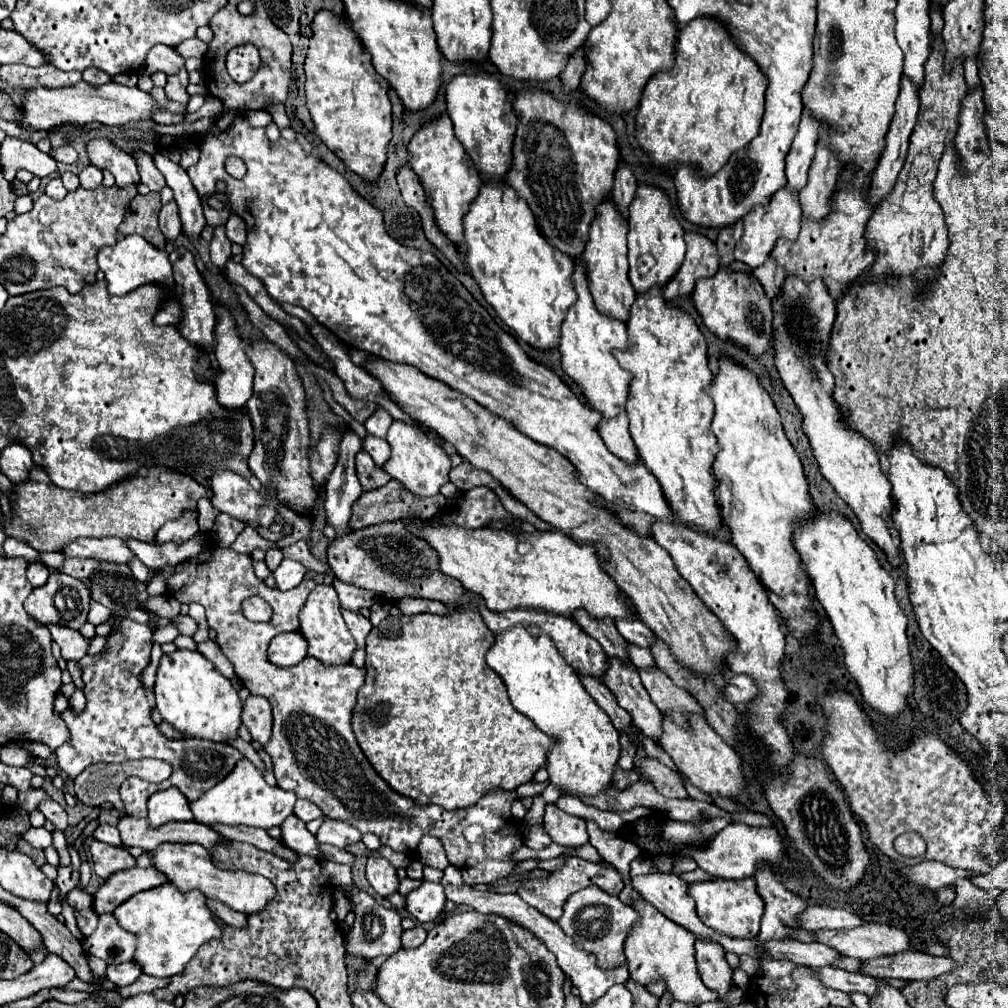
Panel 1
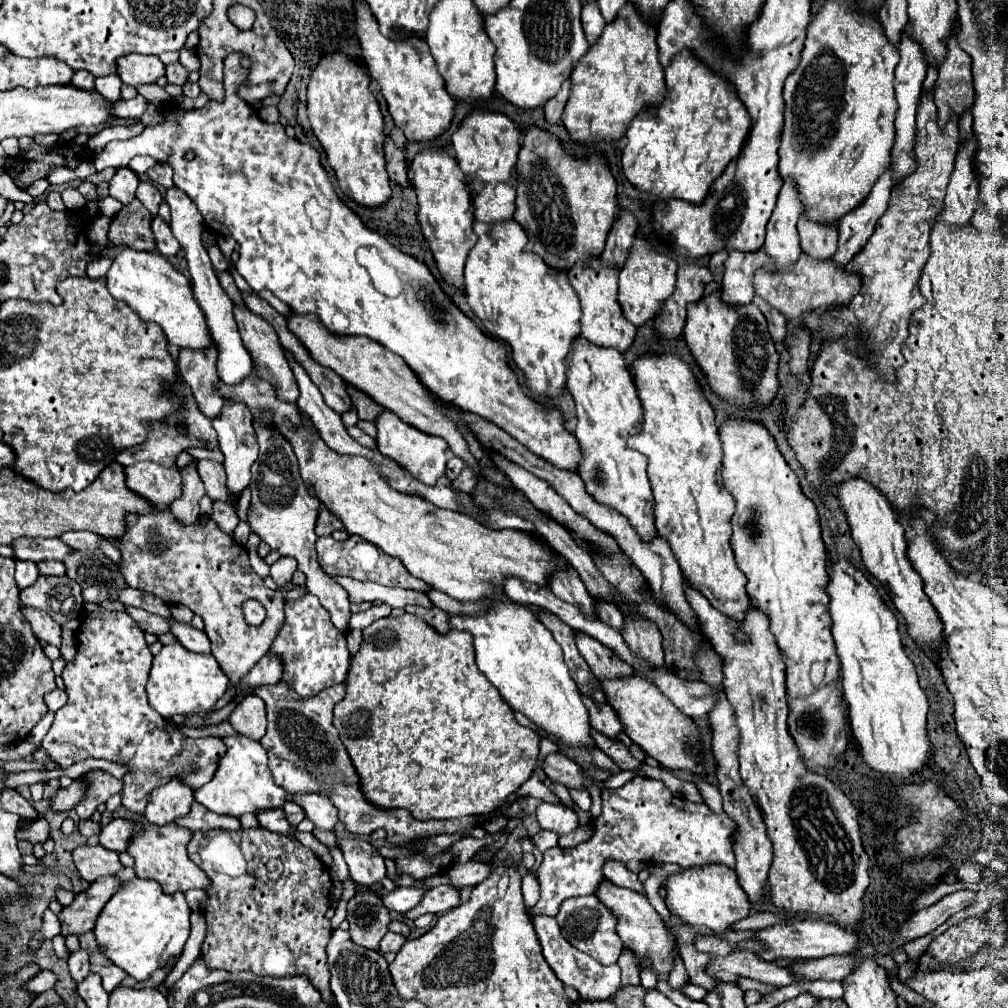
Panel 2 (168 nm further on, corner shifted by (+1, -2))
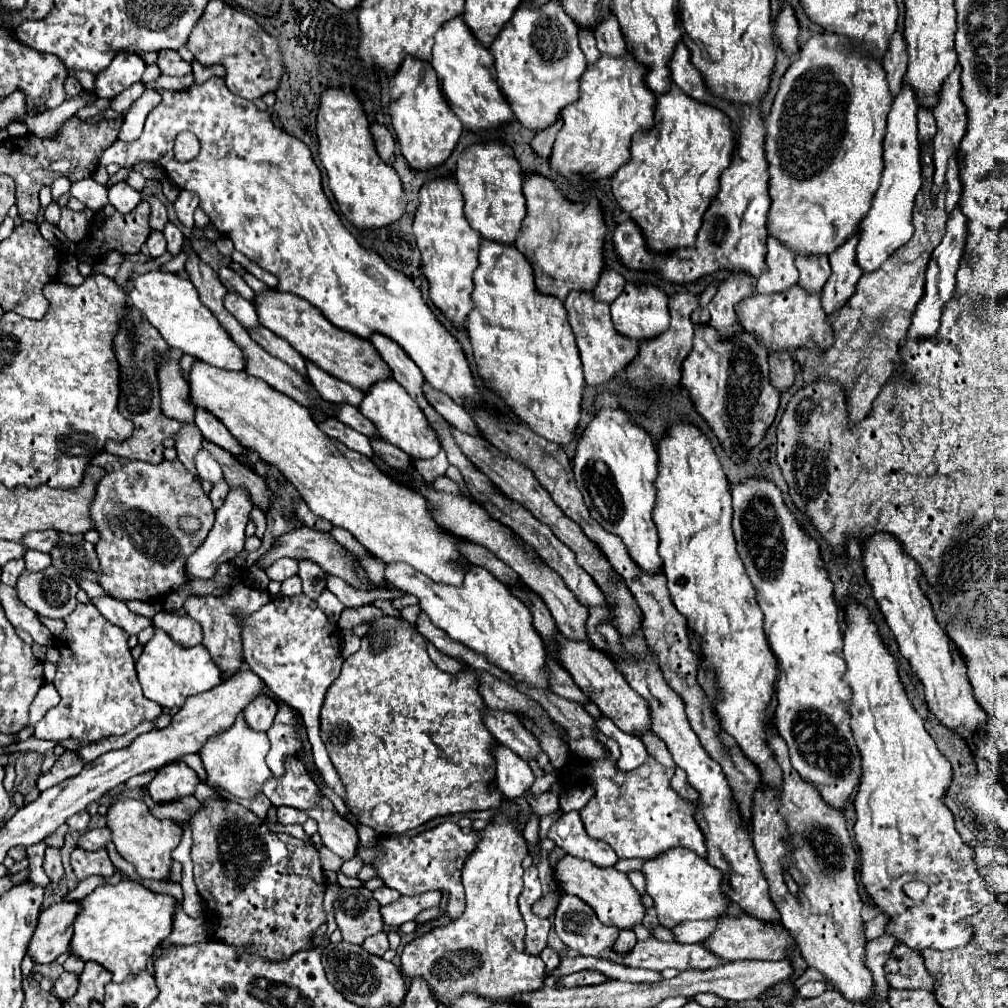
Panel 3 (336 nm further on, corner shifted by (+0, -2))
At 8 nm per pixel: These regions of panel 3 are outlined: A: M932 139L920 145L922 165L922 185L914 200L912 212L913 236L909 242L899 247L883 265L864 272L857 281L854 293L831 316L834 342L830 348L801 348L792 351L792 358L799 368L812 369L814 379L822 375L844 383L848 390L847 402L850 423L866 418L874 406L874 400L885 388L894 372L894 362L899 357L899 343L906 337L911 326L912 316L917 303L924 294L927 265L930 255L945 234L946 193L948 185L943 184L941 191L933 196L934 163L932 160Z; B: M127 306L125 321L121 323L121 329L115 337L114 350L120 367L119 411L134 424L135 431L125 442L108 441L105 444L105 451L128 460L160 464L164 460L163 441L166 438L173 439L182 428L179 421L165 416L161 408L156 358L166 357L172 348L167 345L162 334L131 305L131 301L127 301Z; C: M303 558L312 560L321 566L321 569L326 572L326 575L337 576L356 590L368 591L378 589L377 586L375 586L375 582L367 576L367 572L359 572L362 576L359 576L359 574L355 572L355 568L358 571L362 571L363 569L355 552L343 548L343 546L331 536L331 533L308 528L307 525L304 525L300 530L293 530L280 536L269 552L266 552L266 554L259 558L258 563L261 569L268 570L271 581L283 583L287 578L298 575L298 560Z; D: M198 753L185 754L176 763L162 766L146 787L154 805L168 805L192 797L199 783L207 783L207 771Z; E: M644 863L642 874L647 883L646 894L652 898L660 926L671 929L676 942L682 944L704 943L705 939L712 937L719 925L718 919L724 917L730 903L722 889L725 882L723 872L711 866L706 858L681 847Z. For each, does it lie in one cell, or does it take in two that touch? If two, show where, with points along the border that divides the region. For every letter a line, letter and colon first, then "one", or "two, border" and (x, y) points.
A: one
B: one
C: two, border (297, 560), (288, 556), (280, 557), (274, 560), (267, 567), (268, 569)
D: two, border (177, 761), (183, 761), (201, 781)
E: two, border (717, 919), (682, 921), (671, 929)

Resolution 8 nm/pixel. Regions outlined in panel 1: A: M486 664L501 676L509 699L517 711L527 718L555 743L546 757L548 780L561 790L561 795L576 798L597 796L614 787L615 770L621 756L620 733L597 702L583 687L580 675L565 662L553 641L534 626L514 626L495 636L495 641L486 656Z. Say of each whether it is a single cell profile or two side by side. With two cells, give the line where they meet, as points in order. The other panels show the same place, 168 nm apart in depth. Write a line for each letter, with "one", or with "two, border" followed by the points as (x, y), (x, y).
A: one

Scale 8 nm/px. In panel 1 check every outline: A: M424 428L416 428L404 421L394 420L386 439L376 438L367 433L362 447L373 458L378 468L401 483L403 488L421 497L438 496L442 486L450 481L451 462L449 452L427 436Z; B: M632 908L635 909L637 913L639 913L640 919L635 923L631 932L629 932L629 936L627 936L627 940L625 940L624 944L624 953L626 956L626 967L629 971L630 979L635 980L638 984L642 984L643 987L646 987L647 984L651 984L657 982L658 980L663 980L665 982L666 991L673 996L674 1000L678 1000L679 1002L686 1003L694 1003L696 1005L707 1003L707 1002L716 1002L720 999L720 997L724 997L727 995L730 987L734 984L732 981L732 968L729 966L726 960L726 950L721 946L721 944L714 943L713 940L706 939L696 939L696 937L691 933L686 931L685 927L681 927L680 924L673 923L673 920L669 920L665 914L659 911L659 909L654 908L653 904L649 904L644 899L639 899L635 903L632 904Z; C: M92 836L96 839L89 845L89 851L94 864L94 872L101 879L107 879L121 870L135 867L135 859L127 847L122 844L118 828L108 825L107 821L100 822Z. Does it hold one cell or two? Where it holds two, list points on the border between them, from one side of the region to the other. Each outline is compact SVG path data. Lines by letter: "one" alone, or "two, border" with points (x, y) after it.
A: two, border (386, 439), (389, 444), (389, 456), (382, 467)
B: two, border (695, 938), (693, 947), (698, 974), (702, 981), (719, 997)
C: two, border (96, 839), (110, 845), (123, 847)

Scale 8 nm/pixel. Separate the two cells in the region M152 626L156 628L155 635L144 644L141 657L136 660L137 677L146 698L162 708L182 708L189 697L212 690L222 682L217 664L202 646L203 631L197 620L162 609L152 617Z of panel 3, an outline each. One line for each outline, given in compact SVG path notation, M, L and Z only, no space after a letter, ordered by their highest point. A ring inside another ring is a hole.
M162 609L152 617L152 626L169 634L171 640L182 648L202 645L201 625L189 615Z
M156 629L154 634L151 640L144 644L141 657L136 660L137 677L146 698L157 702L162 708L182 708L189 697L212 690L222 682L222 674L205 646L182 648L163 630Z

